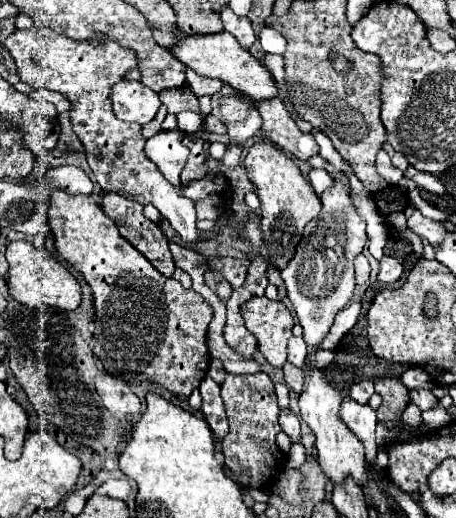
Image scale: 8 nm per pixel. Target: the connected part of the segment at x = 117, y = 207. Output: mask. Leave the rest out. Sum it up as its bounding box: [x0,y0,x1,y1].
[102,193,176,277]

